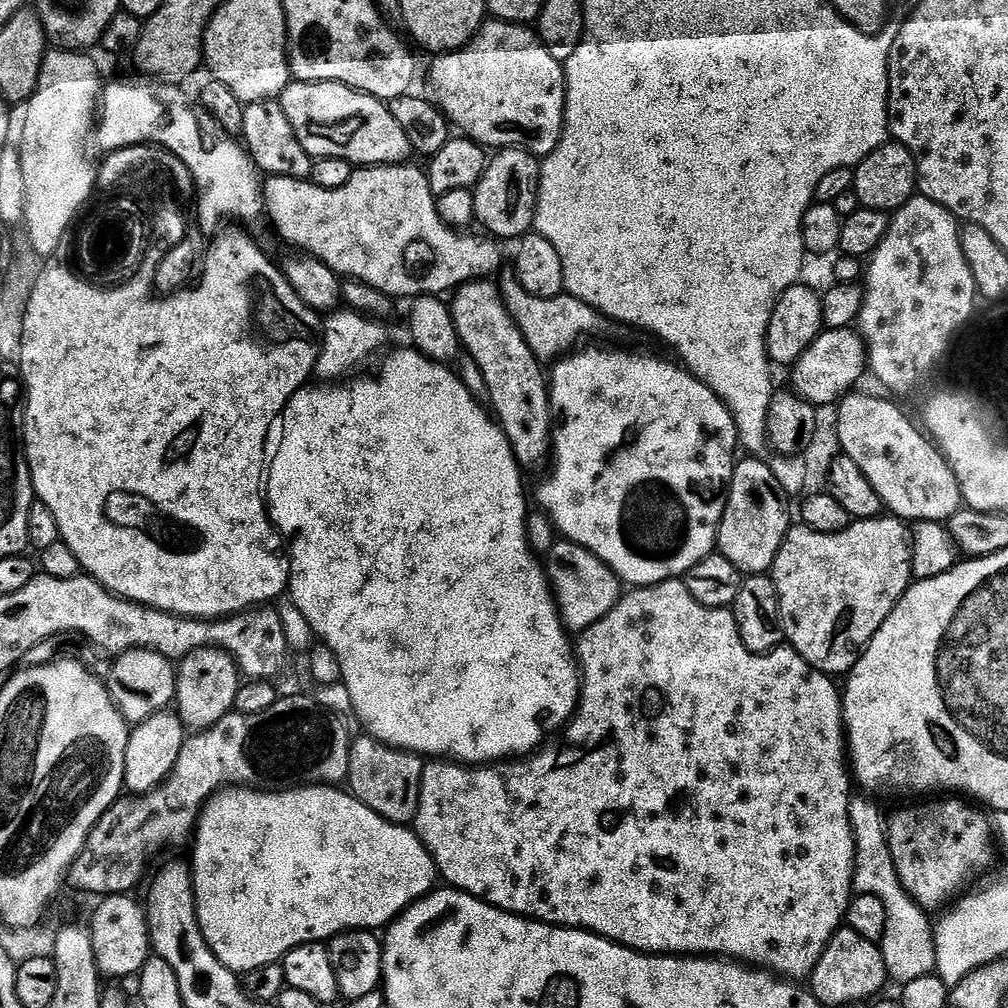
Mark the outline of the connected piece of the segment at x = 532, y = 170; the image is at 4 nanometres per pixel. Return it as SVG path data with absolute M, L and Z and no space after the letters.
M505 148L489 159L488 167L474 189L475 219L478 224L480 220L484 227L481 229L487 230L493 237L505 236L508 240L514 239L513 241L533 231L536 223L536 203L540 197L540 165L541 161L523 148Z

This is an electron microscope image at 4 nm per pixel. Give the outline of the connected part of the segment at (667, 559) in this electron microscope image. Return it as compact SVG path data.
M584 348L581 352L575 352L576 351L573 351L563 358L557 359L554 364L556 369L550 372L548 404L552 408L552 452L554 453L554 460L556 456L556 465L552 468L552 477L550 477L549 480L542 481L540 489L536 492L536 500L541 504L539 507L542 509L543 514L552 521L557 533L559 533L565 541L581 544L584 548L588 549L588 551L598 557L602 563L607 564L625 585L651 586L661 584L667 580L683 578L688 575L688 571L690 571L695 564L702 562L702 558L713 555L714 549L718 544L720 523L724 517L724 507L728 501L727 494L729 492L729 484L732 480L732 472L735 470L738 463L738 455L736 456L736 448L738 452L738 433L736 423L732 417L732 411L724 405L720 397L714 394L714 390L710 390L697 376L692 375L687 368L681 366L679 363L676 363L677 365L671 364L670 361L663 360L660 356L647 356L644 352L623 352L620 348Z

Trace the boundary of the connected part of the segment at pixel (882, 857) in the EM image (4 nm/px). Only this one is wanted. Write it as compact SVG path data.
M853 799L848 805L852 837L856 840L856 873L852 886L857 893L869 892L882 898L888 921L883 940L879 941L880 953L888 967L888 979L900 986L914 982L914 978L931 976L937 971L935 962L935 934L929 913L917 904L916 899L904 889L894 864L892 850L888 845L885 821L880 821L880 812L864 800Z

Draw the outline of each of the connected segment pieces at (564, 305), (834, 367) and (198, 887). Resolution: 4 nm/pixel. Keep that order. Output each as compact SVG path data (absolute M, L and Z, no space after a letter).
M515 282L509 284L509 288L503 289L504 302L514 322L522 330L530 350L541 362L547 362L547 360L552 362L563 357L573 347L571 344L579 338L580 332L592 332L602 323L600 313L578 298L561 294L547 300L531 296L521 284Z
M838 328L821 331L818 339L800 355L792 372L792 384L795 395L809 400L813 406L820 404L836 404L845 394L851 393L866 372L866 349L863 339L852 328Z
M247 786L227 787L213 796L204 806L194 836L195 840L196 857L190 860L190 871L194 877L196 913L200 929L213 954L237 974L247 974L264 968L267 964L279 964L290 950L303 944L327 942L340 932L383 929L391 924L409 904L415 904L433 891L437 883L435 880L438 880L436 863L411 827L391 824L386 818L374 814L374 810L370 810L361 800L356 799L351 791L341 790L336 786L305 786L289 788L282 792L253 790Z

